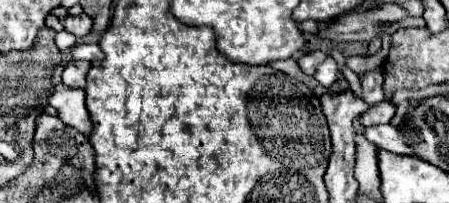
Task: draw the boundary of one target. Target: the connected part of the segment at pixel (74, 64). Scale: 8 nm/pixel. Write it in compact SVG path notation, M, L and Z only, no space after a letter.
M71 60L63 70L63 82L67 82L67 86L73 86L73 88L83 88L89 68L91 64L85 60Z

